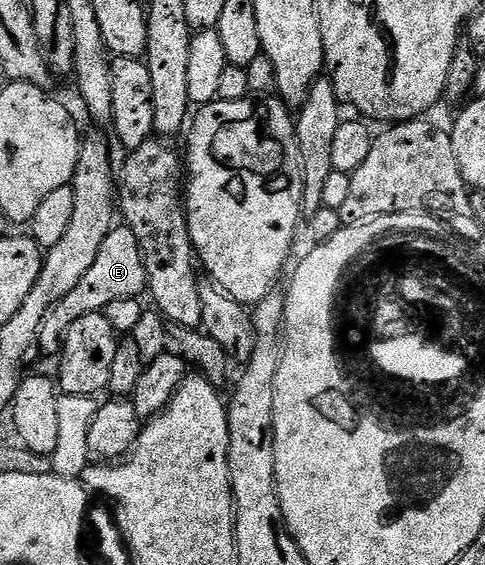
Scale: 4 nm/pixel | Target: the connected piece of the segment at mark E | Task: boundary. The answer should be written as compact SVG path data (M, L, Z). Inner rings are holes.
M125 223L119 224L110 230L108 239L104 239L104 247L100 247L100 255L96 255L96 263L92 263L84 279L80 279L80 284L68 291L68 295L64 295L64 299L60 299L60 303L56 303L44 319L42 331L38 334L41 352L57 354L60 342L72 323L76 323L76 319L89 313L101 313L108 307L108 303L116 303L116 299L141 298L146 292L146 268L136 243L136 235L132 235Z

